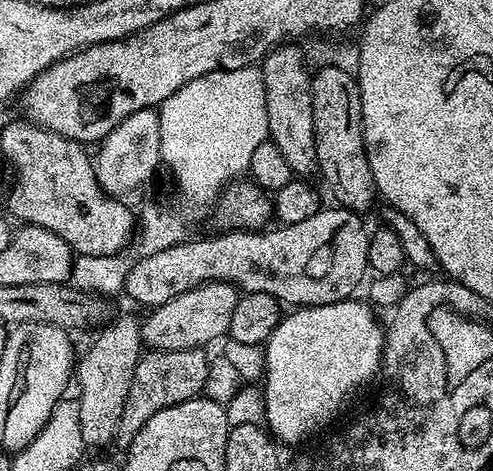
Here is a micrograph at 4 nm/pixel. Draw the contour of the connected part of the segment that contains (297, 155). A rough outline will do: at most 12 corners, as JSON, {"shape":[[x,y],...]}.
{"shape":[[296,48],[264,59],[270,141],[316,174],[312,74]]}

